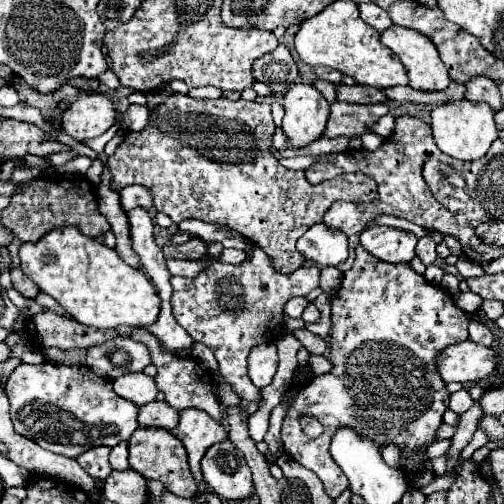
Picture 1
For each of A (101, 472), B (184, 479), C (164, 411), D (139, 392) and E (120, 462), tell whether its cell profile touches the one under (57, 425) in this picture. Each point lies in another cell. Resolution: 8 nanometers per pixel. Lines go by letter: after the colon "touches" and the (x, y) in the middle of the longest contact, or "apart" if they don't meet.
A: touches (93, 447)
B: touches (132, 434)
C: touches (137, 417)
D: touches (122, 397)
E: touches (119, 443)

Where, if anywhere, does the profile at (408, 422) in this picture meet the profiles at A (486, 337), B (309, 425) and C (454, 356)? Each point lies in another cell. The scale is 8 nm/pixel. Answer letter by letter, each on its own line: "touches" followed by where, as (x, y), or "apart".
A: touches (467, 327)
B: touches (316, 419)
C: touches (438, 354)

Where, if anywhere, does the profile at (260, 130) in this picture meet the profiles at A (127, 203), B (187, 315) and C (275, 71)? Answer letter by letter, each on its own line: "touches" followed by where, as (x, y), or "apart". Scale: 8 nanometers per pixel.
A: touches (140, 185)
B: touches (272, 261)
C: apart

